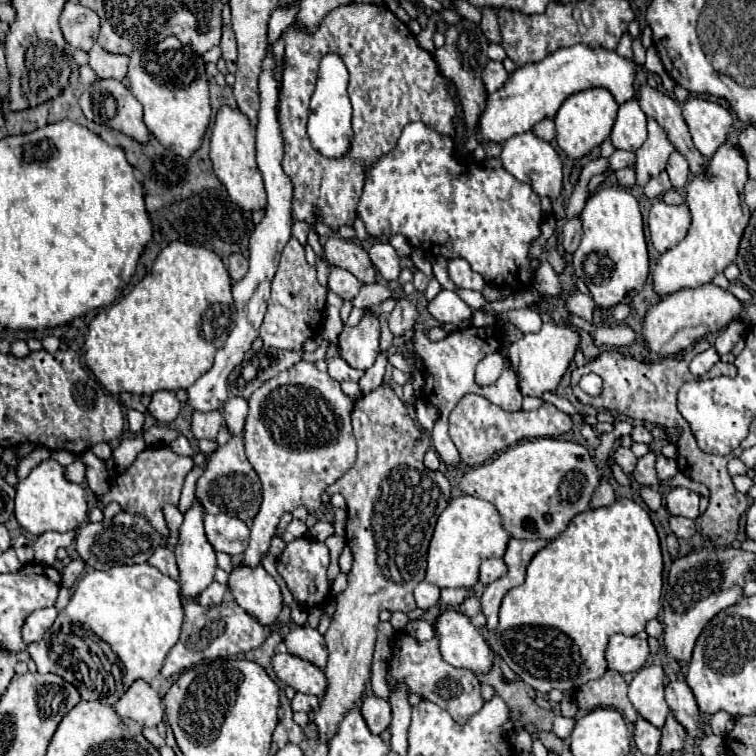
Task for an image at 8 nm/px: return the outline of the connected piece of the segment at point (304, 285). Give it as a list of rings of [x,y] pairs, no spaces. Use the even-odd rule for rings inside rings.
[[[291,237],[283,249],[279,269],[271,281],[271,297],[267,299],[265,321],[259,329],[263,345],[275,349],[301,349],[303,343],[315,335],[315,329],[319,329],[325,297],[327,287],[317,281],[315,267],[305,261],[303,245],[295,237]]]

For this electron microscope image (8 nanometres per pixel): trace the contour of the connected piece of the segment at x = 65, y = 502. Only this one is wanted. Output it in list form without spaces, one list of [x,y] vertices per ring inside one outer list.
[[[55,459],[41,461],[27,479],[17,485],[15,495],[15,517],[19,525],[31,533],[41,535],[45,531],[69,531],[77,529],[87,519],[87,497],[85,489],[77,483],[67,481],[65,467]]]

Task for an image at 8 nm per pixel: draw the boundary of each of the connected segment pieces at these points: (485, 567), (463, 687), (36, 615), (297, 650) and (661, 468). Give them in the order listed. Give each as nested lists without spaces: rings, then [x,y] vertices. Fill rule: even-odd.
[[[485,559],[481,563],[481,571],[479,571],[479,581],[483,585],[489,585],[493,583],[495,579],[503,577],[507,573],[507,567],[503,563],[503,559]]]
[[[401,633],[395,639],[395,649],[393,649],[393,659],[391,659],[391,665],[387,671],[387,681],[405,683],[409,687],[409,691],[419,693],[419,695],[423,695],[423,699],[437,703],[461,725],[467,723],[485,703],[479,693],[479,681],[473,675],[473,671],[457,669],[457,667],[445,663],[439,653],[435,637],[419,643],[411,635]]]
[[[45,607],[45,609],[37,609],[33,611],[25,625],[23,625],[23,641],[25,643],[35,643],[43,637],[43,633],[55,623],[57,619],[57,609],[55,607]]]
[[[309,625],[293,627],[285,635],[283,643],[287,647],[287,653],[313,663],[319,669],[325,667],[325,663],[327,663],[327,647],[325,647],[323,635],[317,629],[309,627]]]
[[[663,455],[657,457],[657,475],[659,479],[671,479],[677,473],[677,463],[675,459],[667,459]]]

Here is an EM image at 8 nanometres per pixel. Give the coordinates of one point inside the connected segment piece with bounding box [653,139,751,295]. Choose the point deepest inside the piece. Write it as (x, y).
(719, 214)

